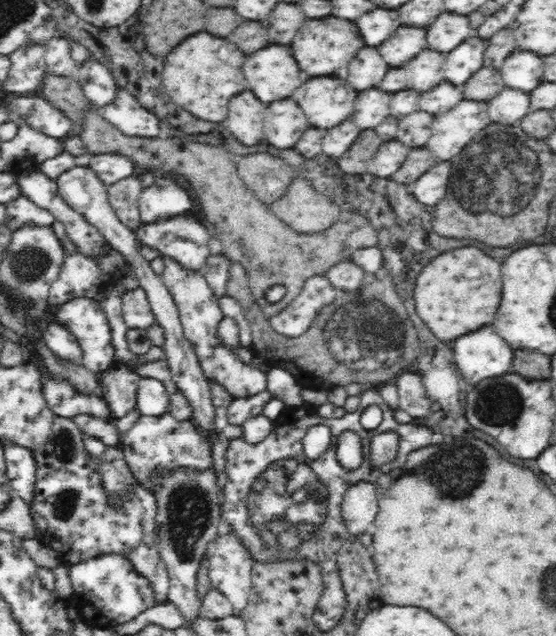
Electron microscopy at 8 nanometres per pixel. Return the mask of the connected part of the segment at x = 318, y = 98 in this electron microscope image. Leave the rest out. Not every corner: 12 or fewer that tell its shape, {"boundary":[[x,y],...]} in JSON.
{"boundary":[[314,77],[292,93],[310,125],[332,129],[354,111],[358,91]]}

